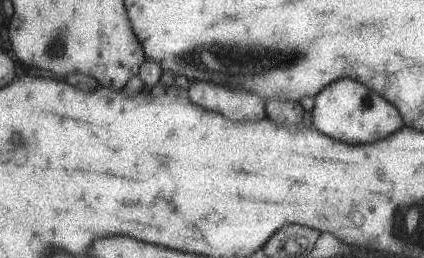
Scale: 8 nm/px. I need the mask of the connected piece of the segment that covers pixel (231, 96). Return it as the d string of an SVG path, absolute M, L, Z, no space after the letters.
M190 81L187 91L192 104L220 112L228 120L262 120L264 104L255 92L232 89L208 81Z

